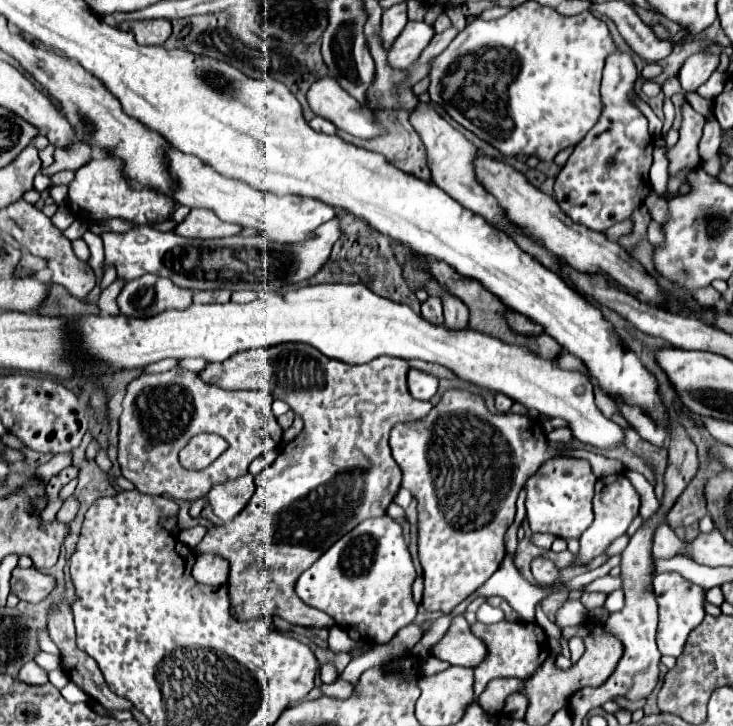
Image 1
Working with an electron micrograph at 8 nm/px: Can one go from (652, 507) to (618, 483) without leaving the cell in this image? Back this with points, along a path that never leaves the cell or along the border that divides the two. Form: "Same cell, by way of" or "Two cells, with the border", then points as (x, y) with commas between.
Two cells, with the border (626, 473), (627, 478), (633, 483), (635, 490), (641, 495), (639, 515)

